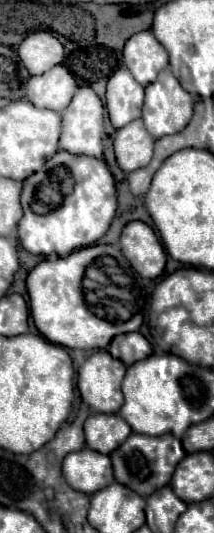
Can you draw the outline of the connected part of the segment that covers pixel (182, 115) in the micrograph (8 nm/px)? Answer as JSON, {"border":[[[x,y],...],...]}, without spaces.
{"border":[[[170,66],[159,71],[155,83],[143,85],[145,97],[142,120],[147,131],[159,139],[163,135],[179,133],[191,119],[193,99],[179,85]]]}

